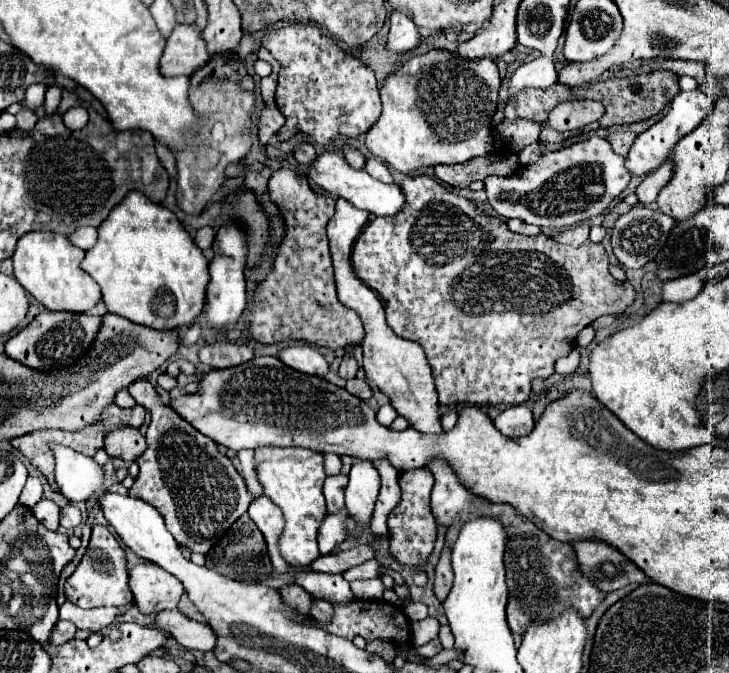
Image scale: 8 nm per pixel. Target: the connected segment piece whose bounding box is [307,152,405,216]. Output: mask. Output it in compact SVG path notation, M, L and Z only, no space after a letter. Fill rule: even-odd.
M323 152L319 154L313 164L307 168L307 178L311 178L319 188L329 192L331 196L345 198L351 204L355 204L361 210L367 210L375 216L395 216L403 208L403 192L397 184L383 184L375 178L371 178L365 170L355 170L351 168L341 154L335 152Z

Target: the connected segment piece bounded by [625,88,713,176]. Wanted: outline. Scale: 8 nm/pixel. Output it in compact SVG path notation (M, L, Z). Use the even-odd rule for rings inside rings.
M699 88L697 90L691 90L691 92L679 92L673 102L671 102L671 110L669 114L659 120L657 124L653 124L649 130L645 130L643 134L639 134L625 158L625 166L627 170L631 172L631 176L647 176L649 172L653 172L655 168L659 168L667 156L671 154L673 146L683 138L687 136L689 132L693 132L707 116L709 116L709 110L713 108L713 102L707 94L703 94Z

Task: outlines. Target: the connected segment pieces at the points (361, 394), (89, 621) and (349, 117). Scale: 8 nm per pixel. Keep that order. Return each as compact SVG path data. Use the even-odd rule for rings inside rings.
M353 378L353 380L347 380L347 386L345 386L347 392L351 392L353 396L361 398L361 400L369 400L373 396L373 390L371 386L365 382L365 380L359 380L359 378Z
M65 602L61 608L61 620L71 620L75 622L75 626L79 630L87 630L87 632L101 632L105 626L109 626L119 614L121 608L79 608L71 602Z
M289 24L273 28L263 36L261 46L265 46L273 58L287 58L281 62L275 94L275 102L287 118L287 124L283 124L277 132L279 142L287 142L297 132L303 132L317 144L327 146L339 136L357 138L377 122L381 114L381 100L375 72L365 62L339 48L317 26ZM321 114L323 124L315 124Z

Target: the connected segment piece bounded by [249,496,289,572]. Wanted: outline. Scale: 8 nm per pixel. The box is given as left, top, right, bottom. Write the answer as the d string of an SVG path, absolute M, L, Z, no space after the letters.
M259 496L251 502L249 516L265 536L273 568L277 572L288 572L289 566L283 562L283 556L279 554L279 536L283 534L283 526L285 526L283 512L279 510L279 506L273 504L271 500L267 500L265 496Z

